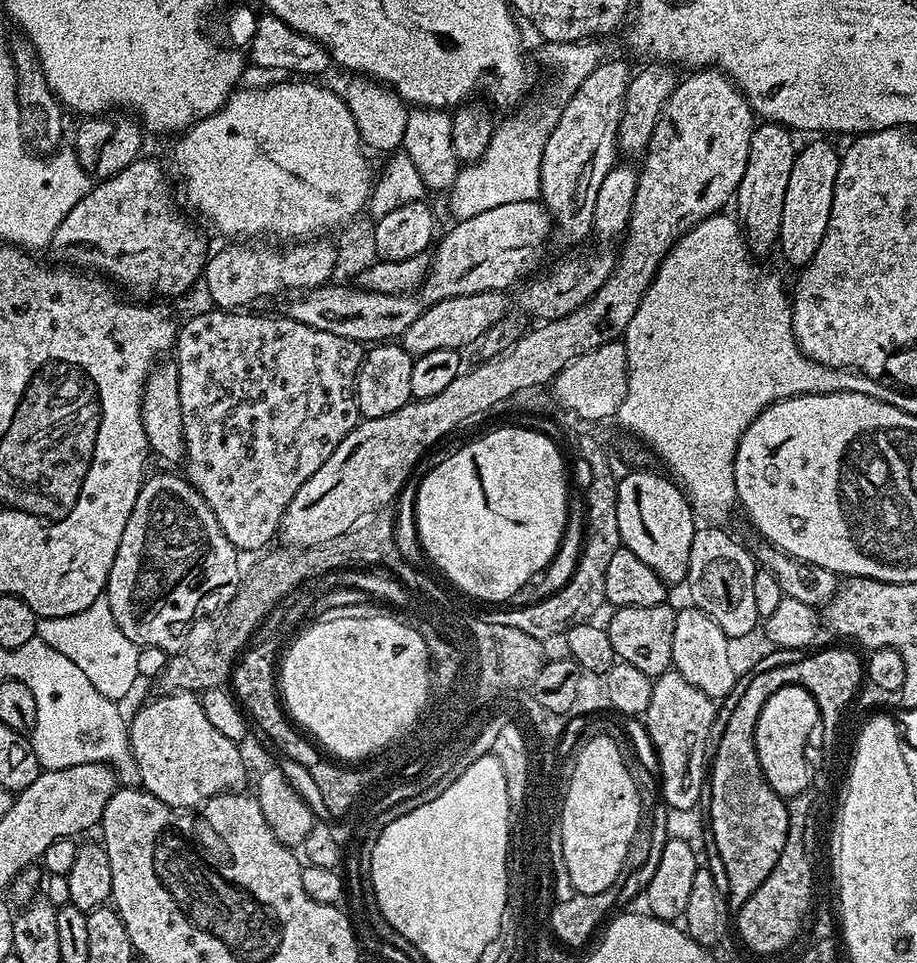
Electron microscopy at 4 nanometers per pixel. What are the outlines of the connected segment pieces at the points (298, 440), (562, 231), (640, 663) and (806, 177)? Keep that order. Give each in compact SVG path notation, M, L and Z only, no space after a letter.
M244 310L211 311L200 312L185 324L183 321L174 345L182 398L184 460L188 464L186 478L200 491L218 518L218 526L237 550L264 550L272 544L272 536L274 540L279 533L282 514L302 482L360 423L356 376L366 348L361 341L347 340L291 318L247 316Z
M609 58L600 64L566 103L557 126L545 140L541 162L539 199L552 218L555 235L568 244L576 244L593 235L594 202L602 178L610 174L617 163L618 126L622 118L624 95L628 89L630 71L622 61Z
M665 602L658 606L626 606L611 613L613 616L606 623L606 629L613 654L619 663L634 666L642 670L642 674L653 678L672 668L677 609L670 605Z
M812 138L808 145L801 147L796 153L796 160L790 170L790 182L786 185L786 198L782 202L782 222L780 223L780 238L778 252L784 255L788 264L793 264L796 270L804 268L814 253L818 251L818 245L826 234L826 226L830 222L830 210L834 206L834 182L838 178L838 166L840 165L841 153L836 152L832 144L827 144L827 139Z

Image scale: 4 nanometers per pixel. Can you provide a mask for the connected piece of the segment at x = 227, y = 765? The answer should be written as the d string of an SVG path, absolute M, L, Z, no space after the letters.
M176 692L171 693L169 696L157 695L154 700L150 701L145 708L140 708L136 712L136 717L131 718L128 727L129 742L132 747L132 754L134 759L137 760L137 764L141 770L141 782L145 792L154 794L154 798L158 798L162 802L166 802L172 808L178 808L181 810L195 810L200 805L205 804L210 798L215 796L221 796L223 792L229 790L236 790L241 787L240 783L244 780L244 756L240 753L241 745L230 738L224 737L218 730L214 728L213 723L206 718L206 712L203 710L203 704L200 701L200 696L195 692Z

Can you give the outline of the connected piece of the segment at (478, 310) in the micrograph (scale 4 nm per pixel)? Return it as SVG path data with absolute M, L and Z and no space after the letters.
M479 292L454 298L442 298L442 302L434 302L425 308L410 326L406 326L402 337L404 347L413 358L422 354L430 354L430 350L455 348L464 350L467 344L481 339L491 328L497 327L500 320L508 312L508 300L504 292Z

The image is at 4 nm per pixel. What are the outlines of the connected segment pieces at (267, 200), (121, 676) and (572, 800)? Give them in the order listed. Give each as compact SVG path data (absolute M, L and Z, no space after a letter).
M288 78L285 84L272 84L269 88L237 87L232 96L220 109L197 124L185 128L175 137L172 144L172 168L180 179L180 188L184 191L184 200L204 220L209 220L218 231L228 238L256 238L252 236L277 236L284 242L307 242L321 234L332 234L335 228L343 229L352 224L365 211L368 197L372 195L374 172L368 169L368 160L364 157L365 149L360 140L359 128L348 109L345 97L338 91L331 92L323 88L320 82L308 78Z
M108 596L95 599L86 610L74 615L43 616L36 622L36 635L71 660L90 679L92 685L112 701L120 702L139 681L139 645L119 630L110 610Z
M595 734L580 748L580 753L574 756L572 760L573 774L569 779L568 789L565 791L564 804L561 806L561 844L562 858L566 862L566 874L570 874L570 882L574 886L574 890L581 896L589 896L590 894L602 894L602 890L613 887L620 876L620 871L624 868L624 863L628 860L628 851L632 848L632 840L637 839L636 831L638 830L638 818L640 817L640 799L638 798L638 786L634 786L634 779L630 776L630 770L626 768L626 764L622 760L621 751L618 750L617 743L613 738L603 734Z

